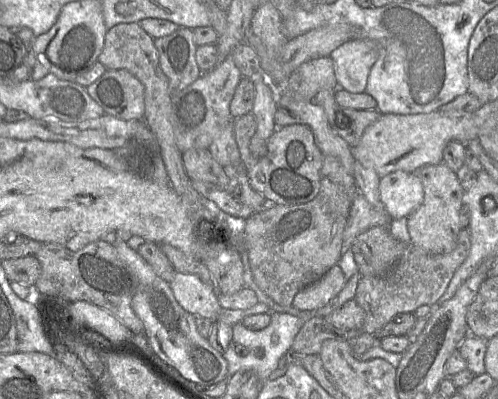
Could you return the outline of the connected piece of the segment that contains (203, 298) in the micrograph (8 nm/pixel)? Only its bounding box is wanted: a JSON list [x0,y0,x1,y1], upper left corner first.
[169,272,221,320]

